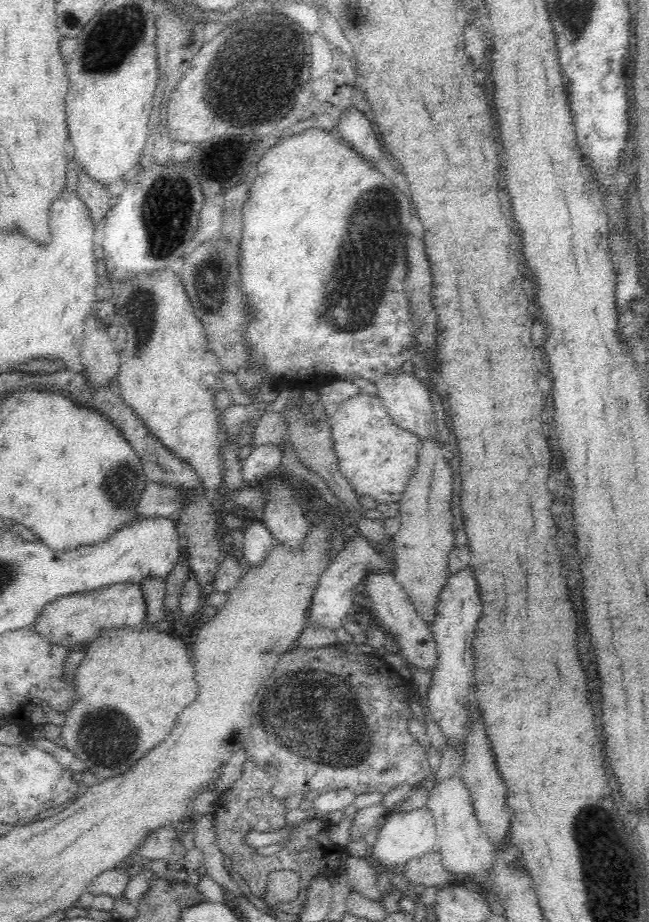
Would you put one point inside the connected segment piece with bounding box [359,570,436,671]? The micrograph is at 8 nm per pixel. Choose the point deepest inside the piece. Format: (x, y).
(390, 604)

